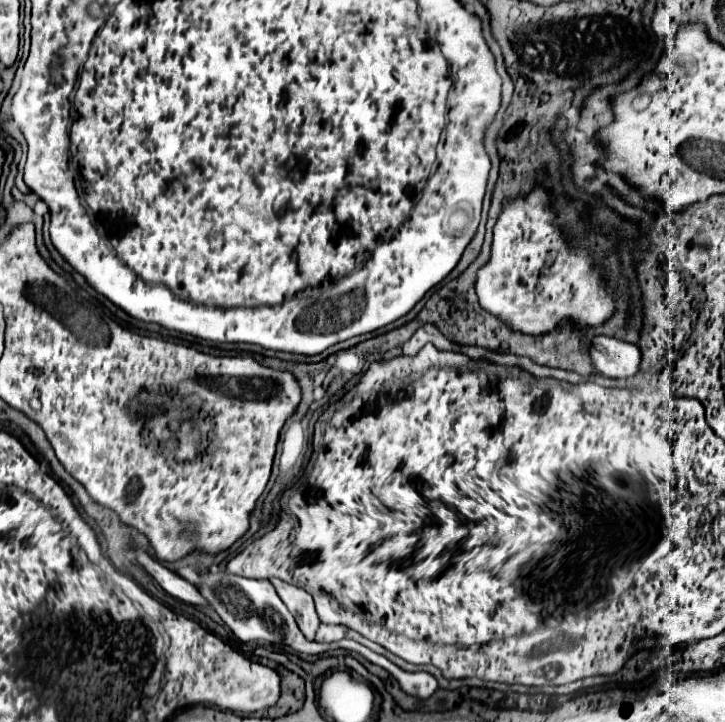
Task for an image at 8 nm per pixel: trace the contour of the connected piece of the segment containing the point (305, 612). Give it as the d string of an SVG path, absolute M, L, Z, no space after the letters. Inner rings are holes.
M269 579L269 581L275 587L279 599L293 613L293 617L297 621L297 627L305 633L307 639L313 639L313 635L319 627L319 617L315 615L315 605L313 605L311 595L307 591L295 587L295 585L289 585L289 583L281 581L281 579Z

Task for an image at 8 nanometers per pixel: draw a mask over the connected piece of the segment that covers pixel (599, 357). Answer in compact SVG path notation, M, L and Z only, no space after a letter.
M607 335L593 337L589 357L593 361L595 371L599 371L605 377L621 377L621 379L635 375L639 371L641 361L637 345Z

